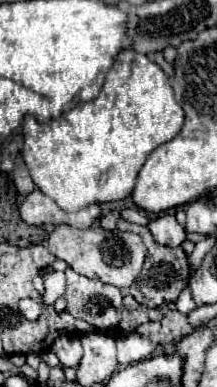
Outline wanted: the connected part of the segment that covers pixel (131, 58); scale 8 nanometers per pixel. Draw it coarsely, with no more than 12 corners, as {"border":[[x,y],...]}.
{"border":[[122,52],[100,96],[24,118],[62,210],[124,200],[184,124],[168,76]]}

